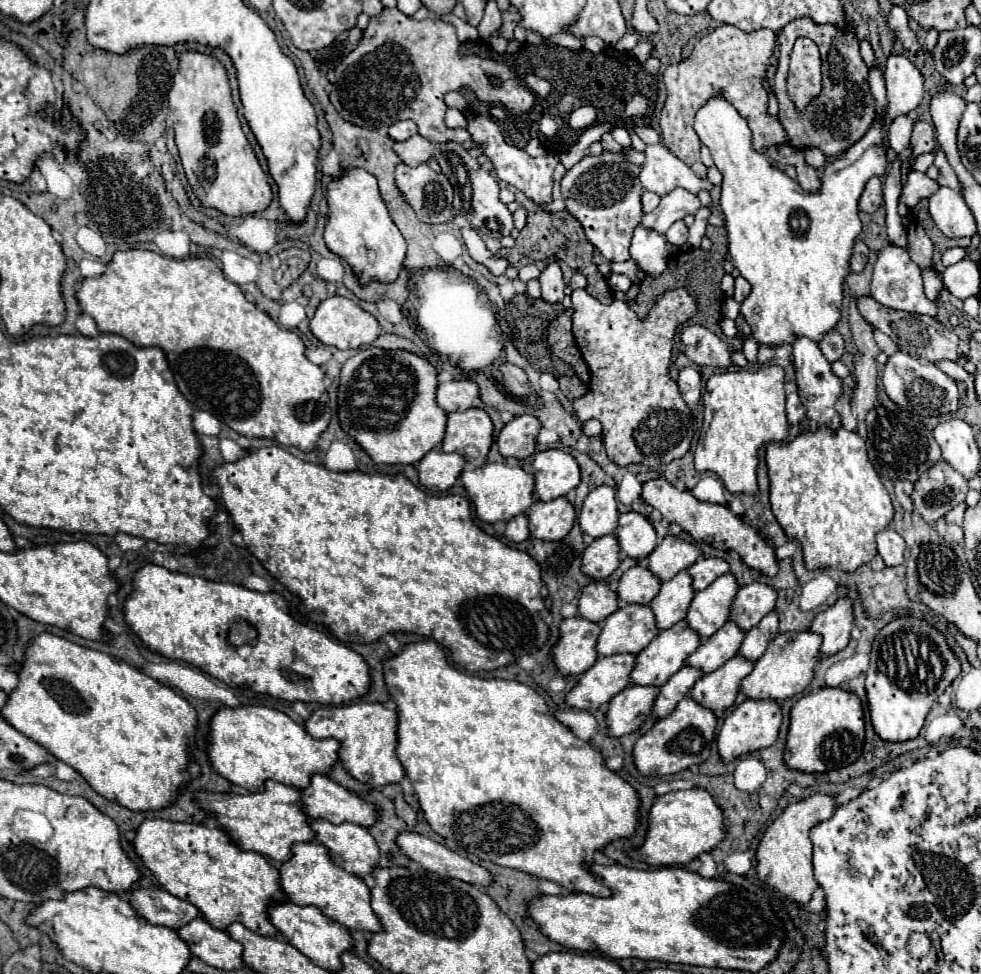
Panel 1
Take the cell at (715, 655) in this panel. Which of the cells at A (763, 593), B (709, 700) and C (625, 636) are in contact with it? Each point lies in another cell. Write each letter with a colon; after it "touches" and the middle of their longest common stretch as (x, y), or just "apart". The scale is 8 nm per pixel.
A: touches (737, 624)
B: touches (722, 664)
C: apart

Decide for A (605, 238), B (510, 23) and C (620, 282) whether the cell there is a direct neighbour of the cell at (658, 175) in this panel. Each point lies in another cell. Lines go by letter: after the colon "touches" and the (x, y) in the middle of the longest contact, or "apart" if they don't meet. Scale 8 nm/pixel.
A: touches (638, 178)
B: apart
C: apart

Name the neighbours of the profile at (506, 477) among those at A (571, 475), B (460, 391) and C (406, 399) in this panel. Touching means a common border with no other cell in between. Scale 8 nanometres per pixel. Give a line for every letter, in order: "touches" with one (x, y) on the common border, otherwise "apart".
A: touches (533, 481)
B: apart
C: apart

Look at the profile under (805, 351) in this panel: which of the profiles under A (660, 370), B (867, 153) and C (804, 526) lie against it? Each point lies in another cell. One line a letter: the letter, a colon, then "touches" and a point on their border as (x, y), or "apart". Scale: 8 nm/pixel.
A: apart
B: touches (805, 337)
C: touches (826, 425)

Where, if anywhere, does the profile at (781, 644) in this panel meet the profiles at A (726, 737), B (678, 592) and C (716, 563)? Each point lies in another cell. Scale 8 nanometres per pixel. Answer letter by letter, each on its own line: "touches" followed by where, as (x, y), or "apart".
A: touches (764, 698)
B: apart
C: apart

